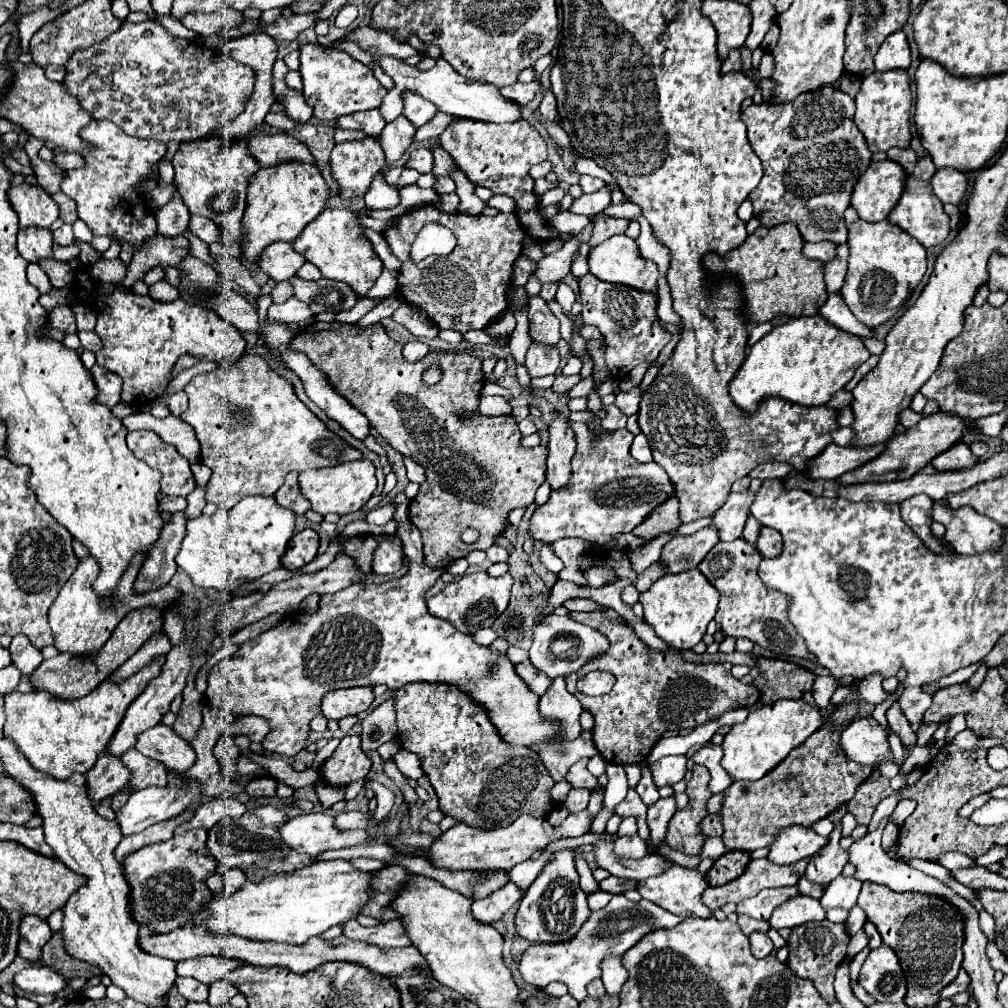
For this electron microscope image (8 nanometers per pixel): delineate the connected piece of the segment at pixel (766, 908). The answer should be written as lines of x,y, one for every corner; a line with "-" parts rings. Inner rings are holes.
786,886
786,888
766,888
764,892
758,892
756,896
742,900
736,906
738,914
746,914
754,920
770,920
772,912
776,906
780,906
784,900
796,896
798,890
796,886

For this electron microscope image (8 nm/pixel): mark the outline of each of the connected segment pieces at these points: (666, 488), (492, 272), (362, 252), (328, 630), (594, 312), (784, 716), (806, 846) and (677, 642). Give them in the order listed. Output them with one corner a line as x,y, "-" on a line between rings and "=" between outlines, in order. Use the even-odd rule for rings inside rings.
572,422
572,430
574,434
584,434
584,438
576,440
578,446
572,458
572,480
560,492
552,492
548,502
534,510
528,532
534,540
540,542
556,542
560,538
574,536
592,542
596,550
606,550
606,544
614,534
632,532
656,508
656,504
662,504
668,496
674,494
674,488
668,480
668,474
656,462
640,464
630,456
630,444
634,440
634,434
628,432
626,428
616,430
612,434
598,434
594,430
590,432
586,424
-
596,436
600,438
600,442
594,442
=
434,204
410,210
394,224
390,224
382,232
384,240
388,242
392,254
402,262
400,268
400,284
416,284
416,286
398,286
400,296
406,302
422,308
440,330
454,328
462,334
470,330
486,328
494,318
508,312
508,292
512,284
512,264
522,252
522,238
524,228
520,226
516,214
498,214
494,218
478,214
466,216
460,212
446,214
440,212
-
430,220
446,226
458,238
456,248
448,256
428,256
422,262
412,262
410,248
420,234
422,226
-
458,318
458,322
454,322
=
344,208
324,210
318,220
308,224
308,228
304,228
304,232
294,240
294,250
300,252
308,262
318,266
324,278
346,282
360,298
368,294
368,290
384,270
384,264
374,252
372,242
364,238
356,214
=
405,493
397,494
391,502
396,504
393,518
398,524
396,534
400,536
404,554
410,562
408,574
384,584
352,584
350,588
344,588
336,594
324,594
320,598
316,614
290,616
288,632
284,618
276,628
256,636
254,640
240,644
234,656
220,660
208,672
208,692
206,692
208,704
218,706
230,714
254,714
268,718
272,730
264,738
262,746
270,752
280,752
286,756
294,756
304,748
304,740
310,730
308,722
316,714
320,714
320,700
328,690
352,688
352,686
376,686
376,684
386,684
390,690
396,690
408,682
418,682
418,680
458,686
462,692
472,696
478,704
482,704
488,710
492,724
498,728
498,732
506,742
532,746
538,740
550,740
554,736
560,736
556,722
540,718
538,696
530,692
526,684
518,678
512,662
506,656
498,656
496,652
490,652
486,646
474,644
470,634
458,632
446,620
428,616
426,592
436,584
436,580
444,570
440,568
434,570
424,564
420,532
409,520
410,500
=
592,274
580,278
580,302
582,320
586,326
596,326
606,342
606,368
610,378
624,380
630,370
642,362
654,362
660,350
670,342
672,336
664,332
662,320
656,314
658,296
656,292
640,292
624,284
602,282
=
778,700
776,704
762,706
754,710
746,722
734,724
724,736
722,768
730,774
734,782
738,780
760,780
772,768
776,768
792,748
800,746
808,736
812,736
822,726
822,714
818,708
806,704
804,700
=
794,824
794,826
778,830
772,844
768,846
770,848
768,858
776,864
794,864
794,862
818,852
826,842
828,842
828,838
818,836
812,828
=
692,568
680,574
664,574
648,592
640,592
640,604
644,606
644,620
664,642
674,648
692,648
702,640
708,622
718,610
718,590
698,568

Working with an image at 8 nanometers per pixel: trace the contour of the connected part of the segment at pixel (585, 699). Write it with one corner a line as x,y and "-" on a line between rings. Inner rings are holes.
570,612
570,618
600,630
610,640
610,648
604,656
566,678
568,692
594,716
594,744
608,764
640,764
666,730
702,726
730,710
750,708
760,698
760,690
754,684
742,684
726,672
722,664
692,664
682,660
678,652
654,652
634,634
634,630
606,620
600,612
-
590,670
614,674
614,688
604,696
586,696
578,692
576,682

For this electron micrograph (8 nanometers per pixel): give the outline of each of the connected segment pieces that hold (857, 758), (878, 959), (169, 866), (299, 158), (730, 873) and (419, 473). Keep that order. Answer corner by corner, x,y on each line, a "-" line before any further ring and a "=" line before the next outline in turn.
872,716
856,718
840,732
838,746
848,760
872,766
886,758
888,734
=
888,946
870,950
860,970
860,986
878,1002
902,1002
906,996
906,976
898,956
=
192,830
172,840
150,844
126,858
128,884
134,898
136,920
148,922
152,930
166,934
188,924
188,916
200,910
202,902
208,900
206,878
216,872
216,858
208,852
206,832
=
276,134
276,136
254,136
248,144
250,154
262,164
262,166
274,166
284,162
308,162
316,164
312,152
308,146
300,140
296,140
290,134
=
726,852
724,856
720,856
720,860
716,860
712,864
712,868
706,872
706,882
710,886
722,886
732,882
734,878
738,878
746,864
750,862
748,852
=
406,458
404,464
406,464
406,470
408,470
408,480
410,480
410,482
418,482
418,484
426,482
426,474
424,474
424,468
422,468
420,464
416,464
416,462
410,460
410,458

